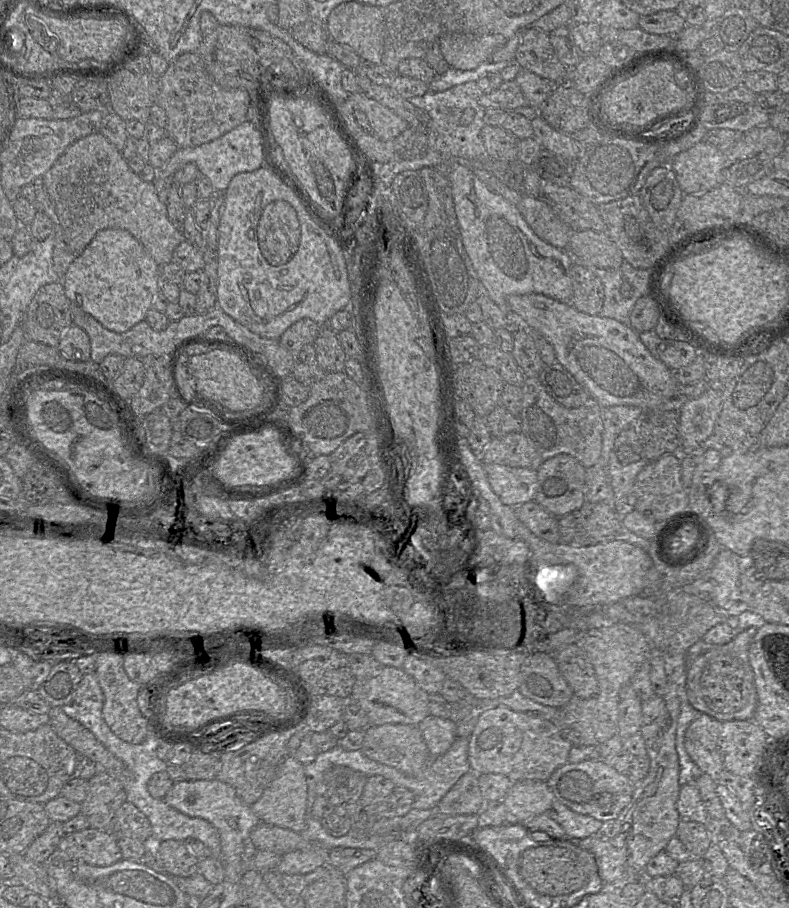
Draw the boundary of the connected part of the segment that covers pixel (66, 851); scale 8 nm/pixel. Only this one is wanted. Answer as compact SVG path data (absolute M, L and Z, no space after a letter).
M89 827L65 834L50 861L83 861L93 866L109 866L122 858L114 833Z

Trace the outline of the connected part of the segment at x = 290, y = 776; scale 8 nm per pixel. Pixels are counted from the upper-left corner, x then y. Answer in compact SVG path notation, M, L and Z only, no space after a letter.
M287 756L279 765L277 773L261 797L250 807L261 823L290 829L297 833L306 828L308 786L304 765L292 756Z

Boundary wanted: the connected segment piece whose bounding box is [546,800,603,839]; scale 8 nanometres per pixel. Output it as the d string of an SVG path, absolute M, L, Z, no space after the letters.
M557 800L553 802L546 814L559 823L566 835L572 838L592 837L603 825L603 822L591 816L576 813Z

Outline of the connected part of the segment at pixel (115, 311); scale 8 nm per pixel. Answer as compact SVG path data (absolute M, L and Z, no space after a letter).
M103 229L69 265L62 279L67 298L108 330L128 331L145 320L160 292L161 267L128 231Z

